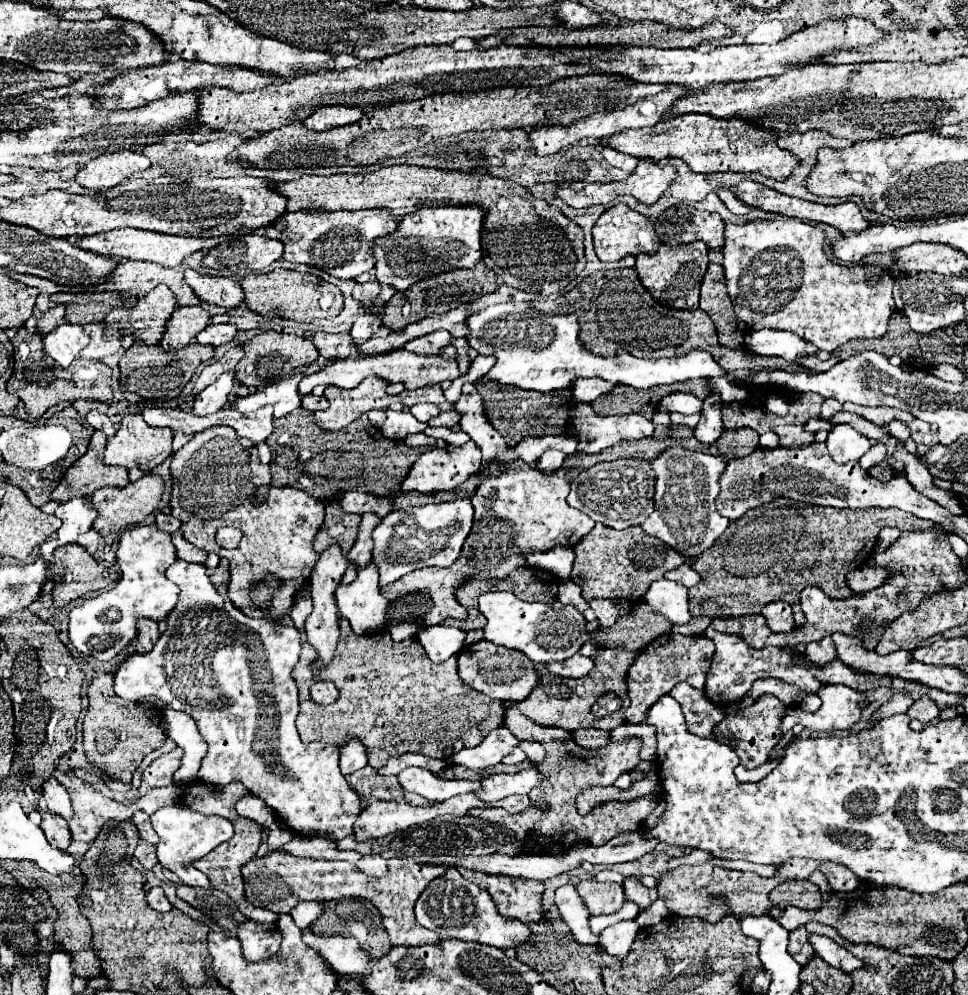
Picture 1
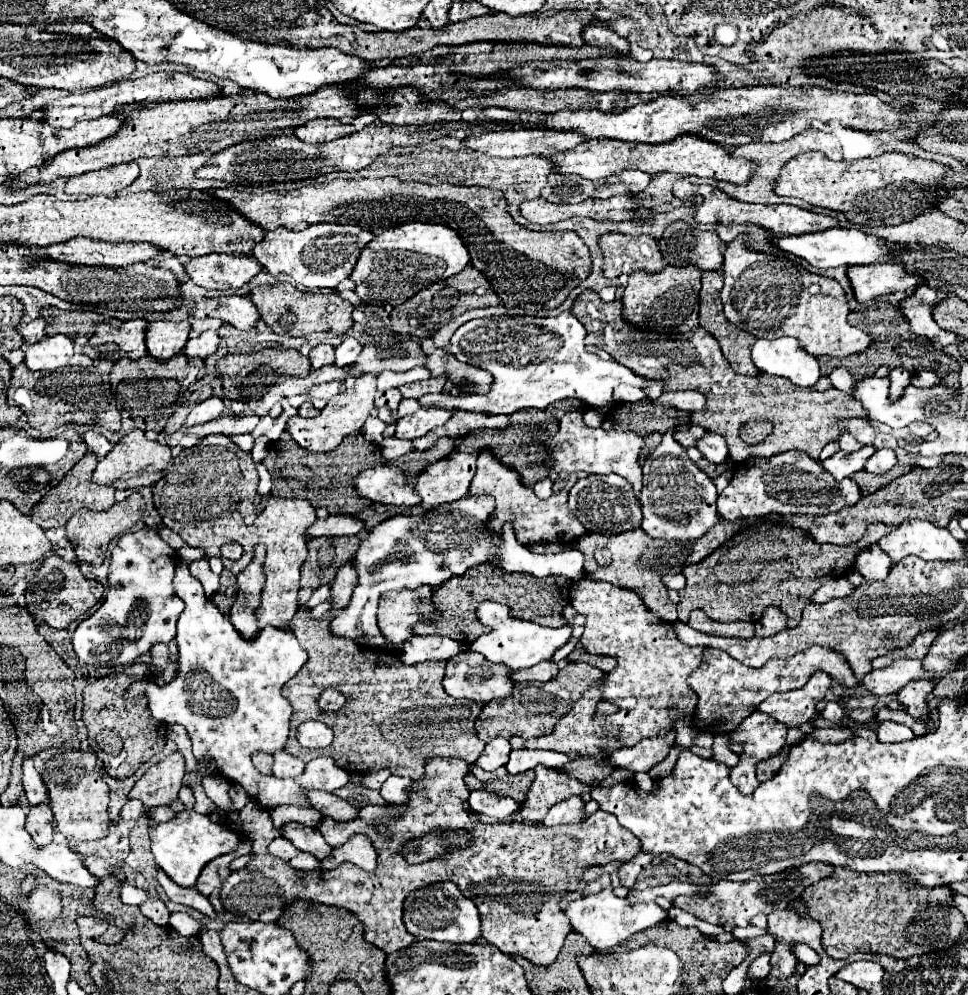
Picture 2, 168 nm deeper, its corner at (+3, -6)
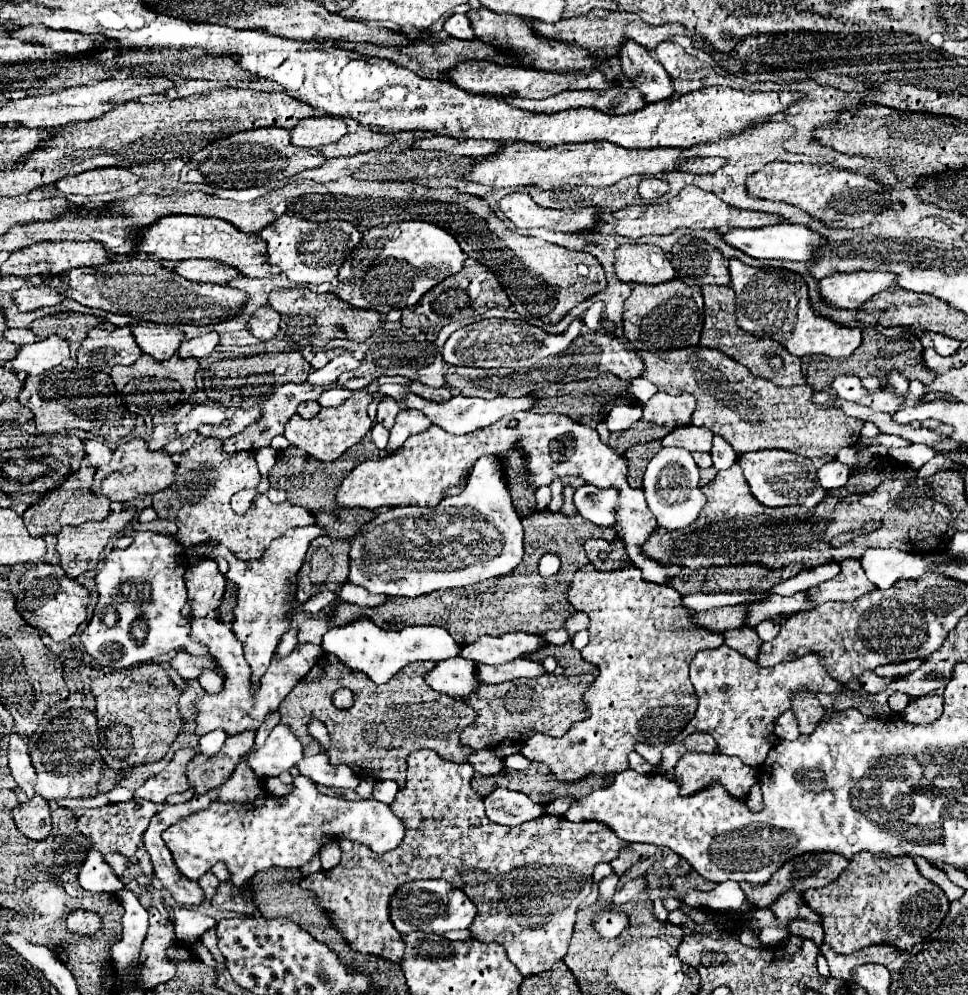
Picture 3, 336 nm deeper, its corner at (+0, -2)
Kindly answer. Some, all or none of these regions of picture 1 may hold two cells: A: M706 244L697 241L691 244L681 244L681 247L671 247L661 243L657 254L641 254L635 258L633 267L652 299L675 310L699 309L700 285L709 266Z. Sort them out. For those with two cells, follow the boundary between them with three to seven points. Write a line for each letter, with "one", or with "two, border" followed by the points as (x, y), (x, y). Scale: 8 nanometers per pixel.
A: one

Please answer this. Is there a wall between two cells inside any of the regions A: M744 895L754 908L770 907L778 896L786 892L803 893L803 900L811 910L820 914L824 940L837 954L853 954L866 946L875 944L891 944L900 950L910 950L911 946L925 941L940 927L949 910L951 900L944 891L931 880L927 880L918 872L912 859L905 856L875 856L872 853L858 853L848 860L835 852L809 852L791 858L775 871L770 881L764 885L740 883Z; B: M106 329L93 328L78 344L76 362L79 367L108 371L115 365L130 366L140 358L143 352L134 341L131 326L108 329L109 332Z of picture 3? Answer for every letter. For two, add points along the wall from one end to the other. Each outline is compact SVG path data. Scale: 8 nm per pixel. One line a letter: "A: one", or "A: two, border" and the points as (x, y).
A: two, border (849, 861), (837, 878), (830, 883), (822, 887), (812, 887), (802, 892)
B: one

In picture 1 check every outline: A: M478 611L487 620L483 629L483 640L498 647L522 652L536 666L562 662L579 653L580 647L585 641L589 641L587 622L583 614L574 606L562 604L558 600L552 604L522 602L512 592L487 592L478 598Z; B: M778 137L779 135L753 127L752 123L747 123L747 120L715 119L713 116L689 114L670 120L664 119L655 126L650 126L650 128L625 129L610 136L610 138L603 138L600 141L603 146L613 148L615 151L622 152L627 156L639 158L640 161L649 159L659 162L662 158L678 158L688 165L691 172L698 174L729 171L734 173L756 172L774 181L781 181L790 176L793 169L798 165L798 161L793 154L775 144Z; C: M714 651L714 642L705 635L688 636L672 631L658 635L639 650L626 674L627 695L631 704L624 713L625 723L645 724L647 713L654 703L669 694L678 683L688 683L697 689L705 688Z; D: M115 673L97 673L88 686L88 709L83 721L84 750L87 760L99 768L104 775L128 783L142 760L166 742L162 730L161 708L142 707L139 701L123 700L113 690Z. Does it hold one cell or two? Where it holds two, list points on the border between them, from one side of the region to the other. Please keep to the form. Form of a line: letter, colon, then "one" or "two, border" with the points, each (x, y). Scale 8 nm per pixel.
A: one
B: one
C: one
D: one

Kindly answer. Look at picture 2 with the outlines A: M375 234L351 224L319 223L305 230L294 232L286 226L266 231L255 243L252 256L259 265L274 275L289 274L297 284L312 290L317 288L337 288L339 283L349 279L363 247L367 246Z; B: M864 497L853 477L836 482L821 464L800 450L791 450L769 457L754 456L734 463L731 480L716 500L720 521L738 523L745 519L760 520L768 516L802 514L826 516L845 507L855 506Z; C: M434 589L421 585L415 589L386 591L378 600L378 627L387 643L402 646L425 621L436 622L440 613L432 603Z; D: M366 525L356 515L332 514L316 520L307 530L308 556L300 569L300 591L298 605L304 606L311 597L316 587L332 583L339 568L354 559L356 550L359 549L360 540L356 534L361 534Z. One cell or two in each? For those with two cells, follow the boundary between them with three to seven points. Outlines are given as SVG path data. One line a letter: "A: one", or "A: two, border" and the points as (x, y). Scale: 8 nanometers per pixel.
A: one
B: one
C: one
D: two, border (355, 535), (321, 535), (308, 539)

